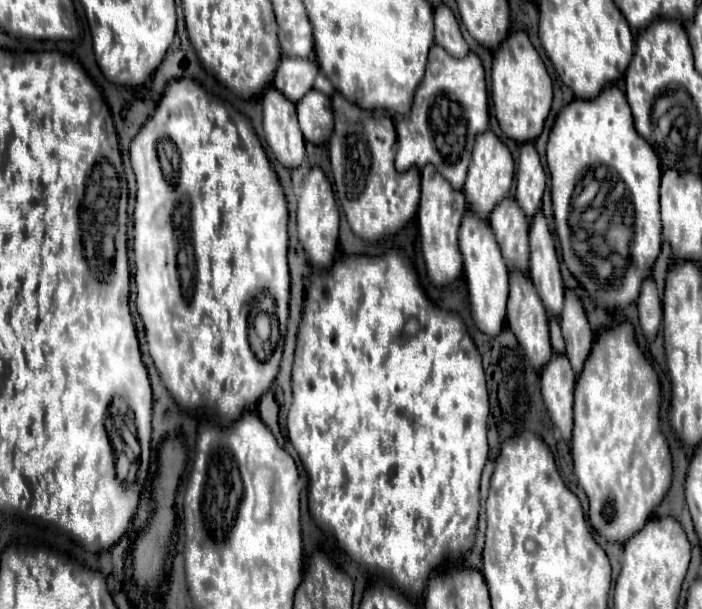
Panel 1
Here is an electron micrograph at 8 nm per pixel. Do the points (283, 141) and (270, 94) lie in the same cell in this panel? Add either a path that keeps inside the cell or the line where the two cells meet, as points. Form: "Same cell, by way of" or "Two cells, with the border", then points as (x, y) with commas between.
Same cell, by way of (271, 126)

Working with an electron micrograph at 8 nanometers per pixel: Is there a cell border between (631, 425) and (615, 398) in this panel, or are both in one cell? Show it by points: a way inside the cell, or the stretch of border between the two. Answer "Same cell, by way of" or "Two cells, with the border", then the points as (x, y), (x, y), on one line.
Same cell, by way of (626, 410)

